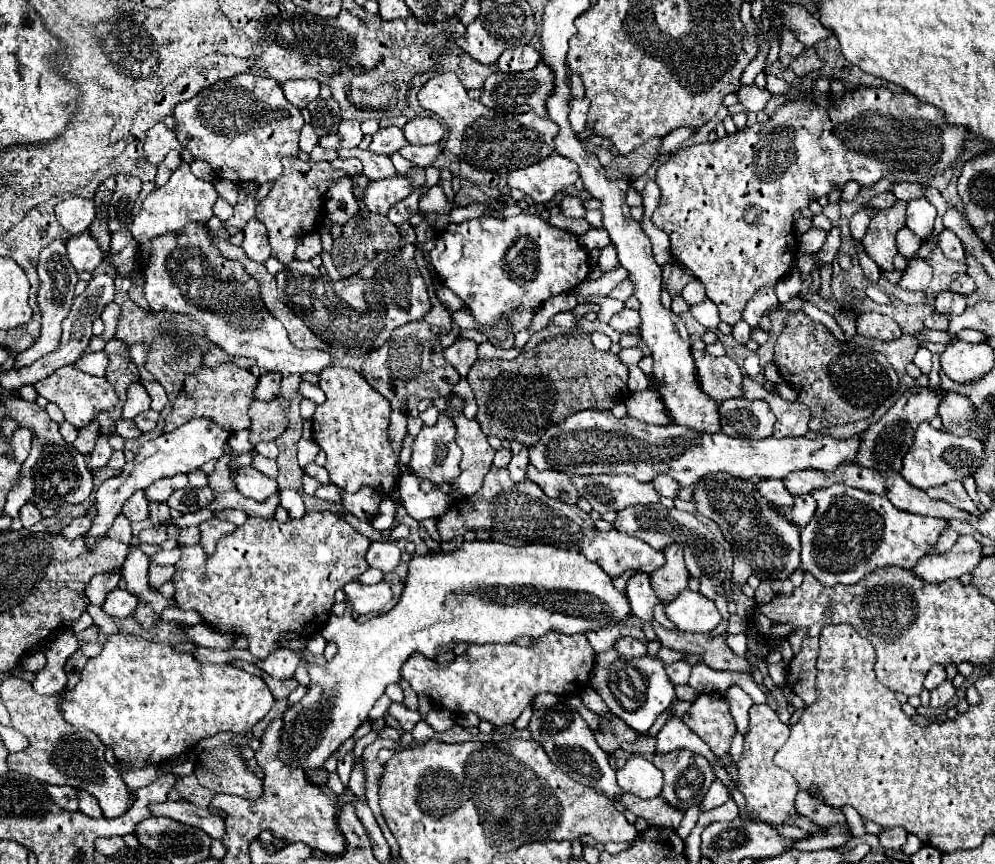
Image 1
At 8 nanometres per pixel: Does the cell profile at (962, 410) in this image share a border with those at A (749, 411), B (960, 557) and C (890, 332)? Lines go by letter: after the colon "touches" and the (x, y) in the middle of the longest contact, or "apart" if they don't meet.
A: apart
B: apart
C: apart

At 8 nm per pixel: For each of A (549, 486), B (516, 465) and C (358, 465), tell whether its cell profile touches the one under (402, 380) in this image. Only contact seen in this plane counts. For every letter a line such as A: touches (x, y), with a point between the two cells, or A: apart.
A: apart
B: apart
C: touches (376, 390)

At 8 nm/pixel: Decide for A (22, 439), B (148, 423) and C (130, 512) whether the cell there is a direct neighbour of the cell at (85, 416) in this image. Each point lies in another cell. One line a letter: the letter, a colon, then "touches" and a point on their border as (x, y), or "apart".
A: apart
B: apart
C: apart

